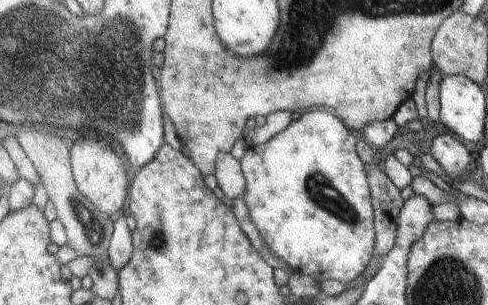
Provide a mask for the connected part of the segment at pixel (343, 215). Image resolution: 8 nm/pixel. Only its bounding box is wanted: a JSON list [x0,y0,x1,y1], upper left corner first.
[242,109,375,284]

